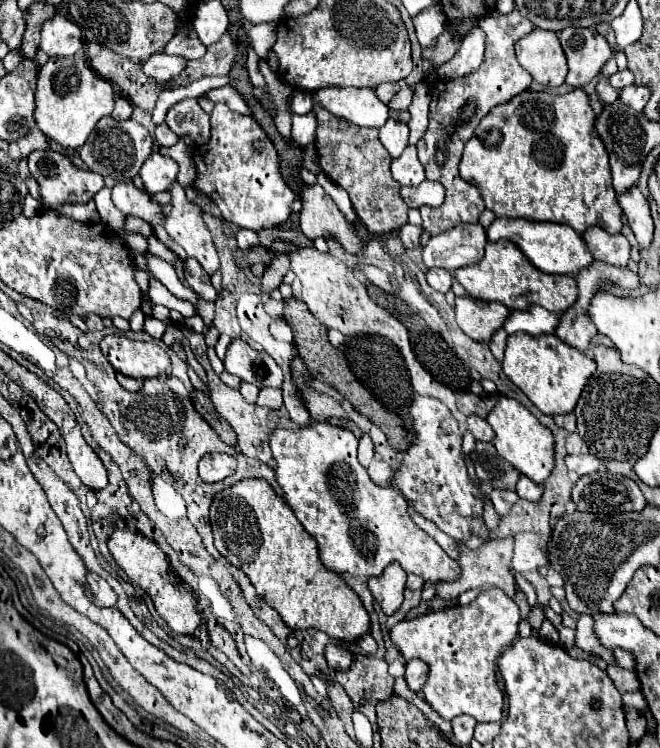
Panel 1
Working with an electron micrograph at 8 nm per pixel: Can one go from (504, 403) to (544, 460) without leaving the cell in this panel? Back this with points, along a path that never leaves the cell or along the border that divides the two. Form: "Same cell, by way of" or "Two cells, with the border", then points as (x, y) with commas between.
Same cell, by way of (511, 423), (519, 446)

